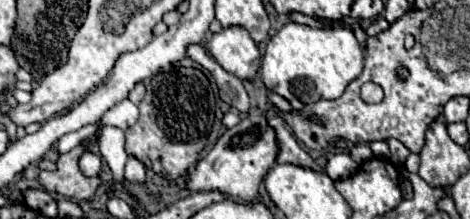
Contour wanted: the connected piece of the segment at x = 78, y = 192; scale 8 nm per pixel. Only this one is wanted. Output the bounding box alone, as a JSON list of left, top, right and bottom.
[40,146,100,202]

